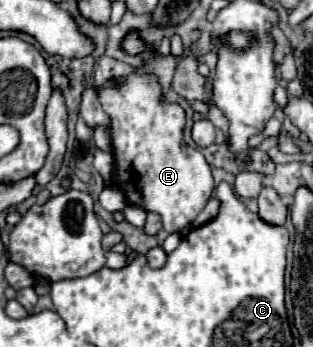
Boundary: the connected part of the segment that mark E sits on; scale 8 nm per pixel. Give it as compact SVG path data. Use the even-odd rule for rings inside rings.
M128 74L122 82L106 82L104 86L96 88L98 100L102 110L108 114L110 124L110 144L112 144L112 158L114 158L114 186L126 196L126 202L144 208L146 212L154 212L162 218L164 230L168 234L182 232L188 228L194 218L202 212L206 202L214 192L214 180L210 166L200 150L190 148L184 142L184 126L186 114L182 106L174 102L166 102L162 96L162 86L158 76L154 74Z

